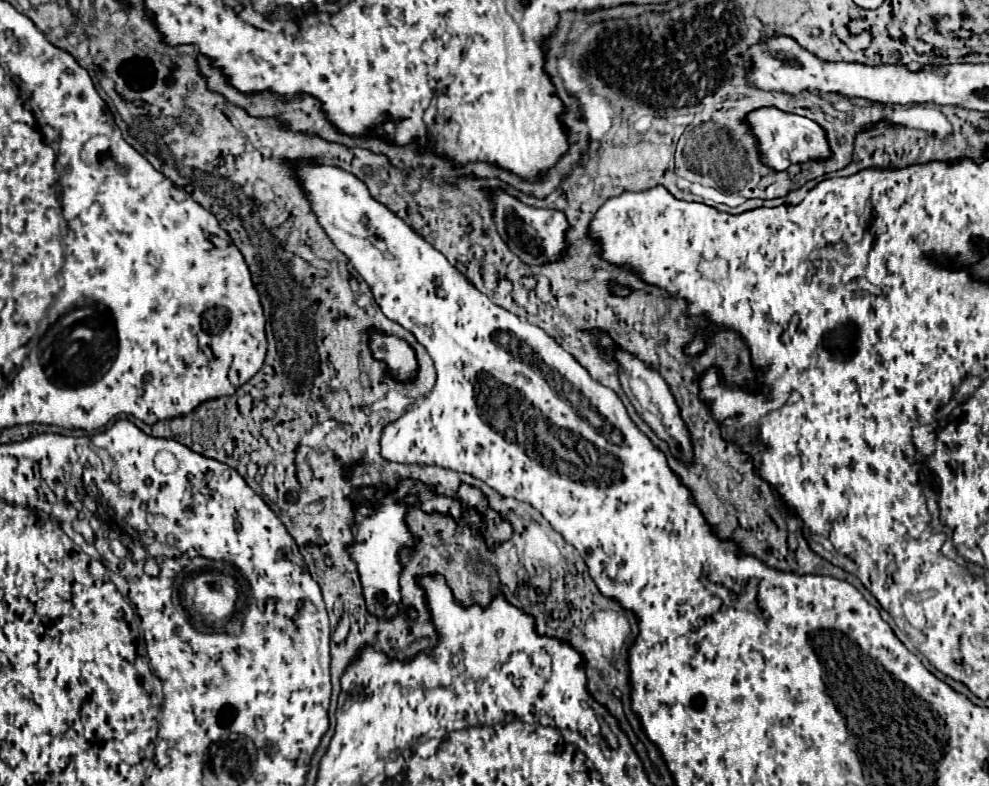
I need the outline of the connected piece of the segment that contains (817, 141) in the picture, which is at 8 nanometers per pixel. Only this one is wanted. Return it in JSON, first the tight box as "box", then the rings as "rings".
{"box":[744,107,834,171],"rings":[[[760,107],[756,111],[750,111],[744,119],[750,135],[756,139],[760,161],[774,169],[774,171],[786,171],[794,163],[808,163],[808,161],[824,161],[830,159],[834,153],[828,145],[826,131],[812,119],[782,111],[778,107]]]}

